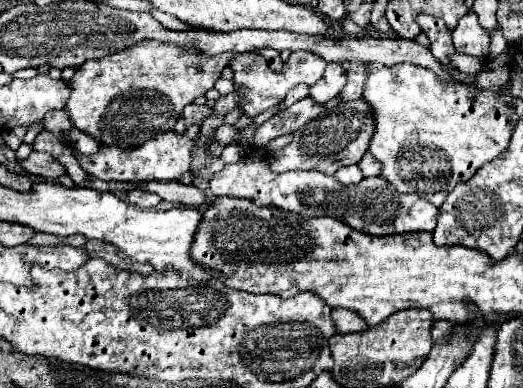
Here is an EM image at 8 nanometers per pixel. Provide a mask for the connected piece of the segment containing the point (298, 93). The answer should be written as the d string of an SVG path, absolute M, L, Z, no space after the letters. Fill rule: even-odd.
M300 86L300 88L292 88L292 92L286 96L286 100L282 102L282 106L284 108L288 108L288 106L292 106L294 102L298 102L298 100L302 100L304 96L308 96L308 86Z

